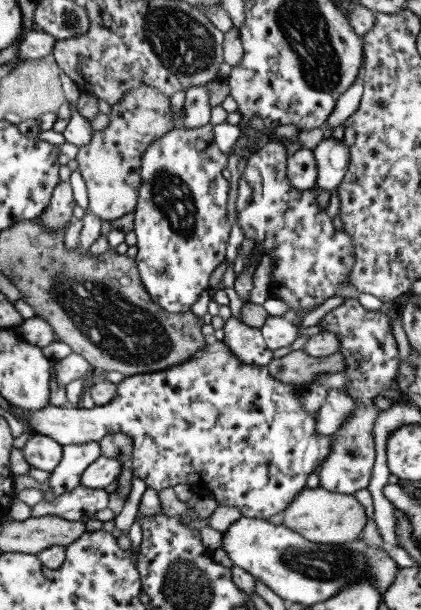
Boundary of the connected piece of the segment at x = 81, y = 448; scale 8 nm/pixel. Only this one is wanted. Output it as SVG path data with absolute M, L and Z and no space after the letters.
M98 442L65 445L57 468L51 472L50 484L53 494L69 492L80 485L80 479L87 466L101 457Z

